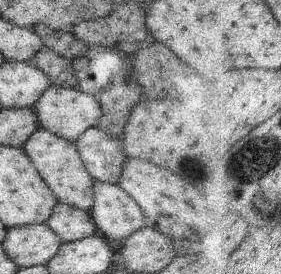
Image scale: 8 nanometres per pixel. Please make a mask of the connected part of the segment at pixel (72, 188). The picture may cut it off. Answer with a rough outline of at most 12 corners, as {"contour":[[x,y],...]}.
{"contour":[[38,128],[23,147],[60,204],[91,211],[76,142]]}

